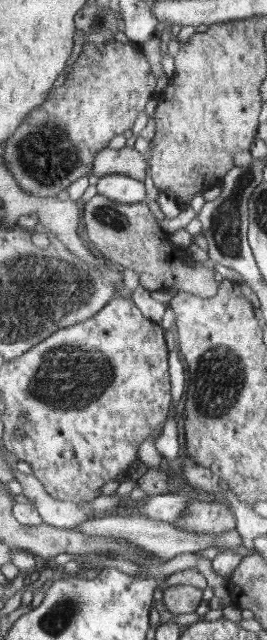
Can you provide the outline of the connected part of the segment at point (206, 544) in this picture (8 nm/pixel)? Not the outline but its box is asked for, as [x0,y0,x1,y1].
[78,515,244,561]

